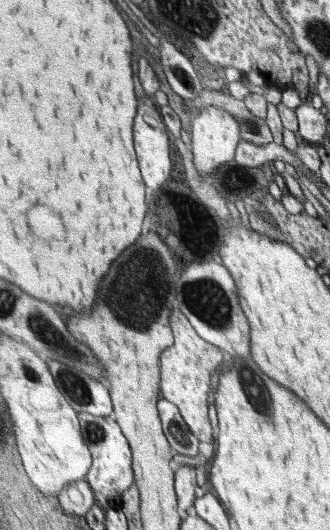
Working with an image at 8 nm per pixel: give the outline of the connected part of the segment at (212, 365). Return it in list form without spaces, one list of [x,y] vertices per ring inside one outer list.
[[[175,309],[171,315],[176,342],[161,354],[161,398],[178,405],[191,431],[200,441],[212,444],[215,435],[209,419],[209,393],[213,389],[213,375],[225,359],[224,350],[205,341],[191,320],[179,309]]]

